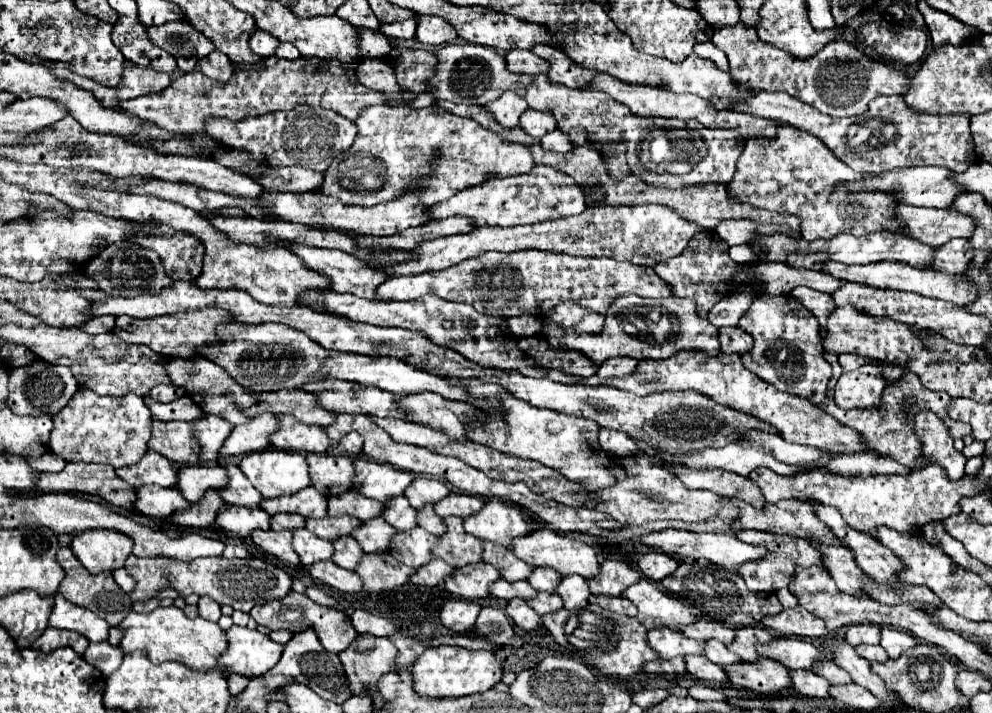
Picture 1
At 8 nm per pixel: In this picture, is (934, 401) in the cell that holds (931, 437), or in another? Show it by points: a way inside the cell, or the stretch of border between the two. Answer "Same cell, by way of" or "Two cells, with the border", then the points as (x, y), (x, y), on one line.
Two cells, with the border (923, 455), (923, 444), (915, 431), (915, 419), (919, 413), (923, 411), (934, 413), (939, 419), (942, 419), (943, 425), (951, 433), (951, 437)

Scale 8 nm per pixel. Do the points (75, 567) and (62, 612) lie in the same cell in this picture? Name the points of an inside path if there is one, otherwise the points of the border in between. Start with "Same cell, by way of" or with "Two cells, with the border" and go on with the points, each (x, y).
Two cells, with the border (57, 593), (62, 594), (72, 604), (89, 608), (92, 612), (98, 614), (100, 618), (106, 620), (111, 627)

